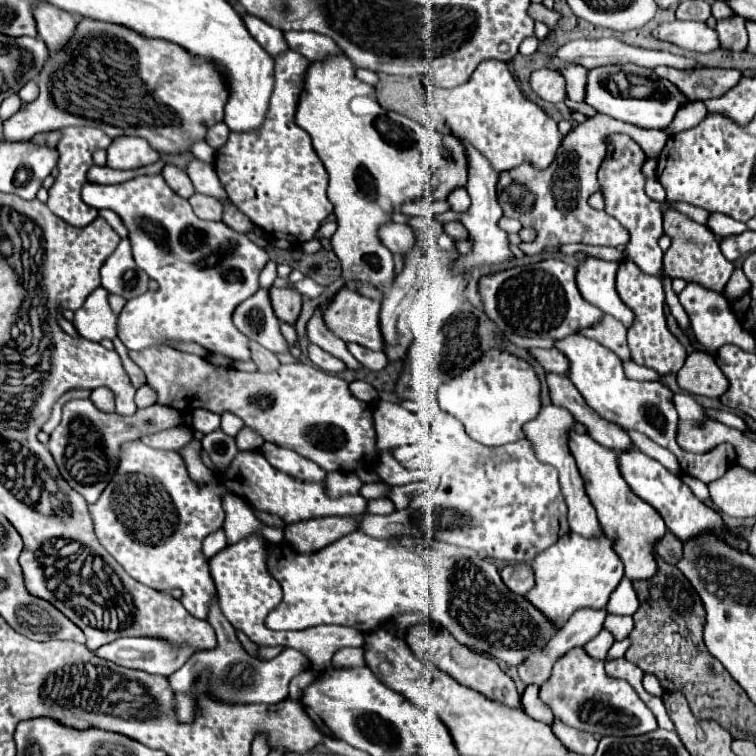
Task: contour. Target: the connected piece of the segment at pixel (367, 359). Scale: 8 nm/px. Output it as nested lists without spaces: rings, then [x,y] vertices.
[[[348,344],[348,352],[368,370],[382,370],[388,362],[384,352],[372,352],[372,350],[358,346],[358,344]]]

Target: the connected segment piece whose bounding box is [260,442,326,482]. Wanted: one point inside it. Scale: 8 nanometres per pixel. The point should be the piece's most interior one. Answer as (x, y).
(285, 460)

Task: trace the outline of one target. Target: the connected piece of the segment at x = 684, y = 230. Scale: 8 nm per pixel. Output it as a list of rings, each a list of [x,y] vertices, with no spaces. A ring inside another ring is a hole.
[[[664,208],[664,232],[672,240],[670,248],[664,254],[664,274],[668,274],[670,278],[684,278],[686,282],[698,282],[710,290],[722,292],[734,266],[722,256],[718,238],[710,232],[710,228],[690,220],[680,212]]]

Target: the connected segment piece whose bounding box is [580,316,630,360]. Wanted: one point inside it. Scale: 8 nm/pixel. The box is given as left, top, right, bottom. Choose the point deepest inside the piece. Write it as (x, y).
(609, 333)

